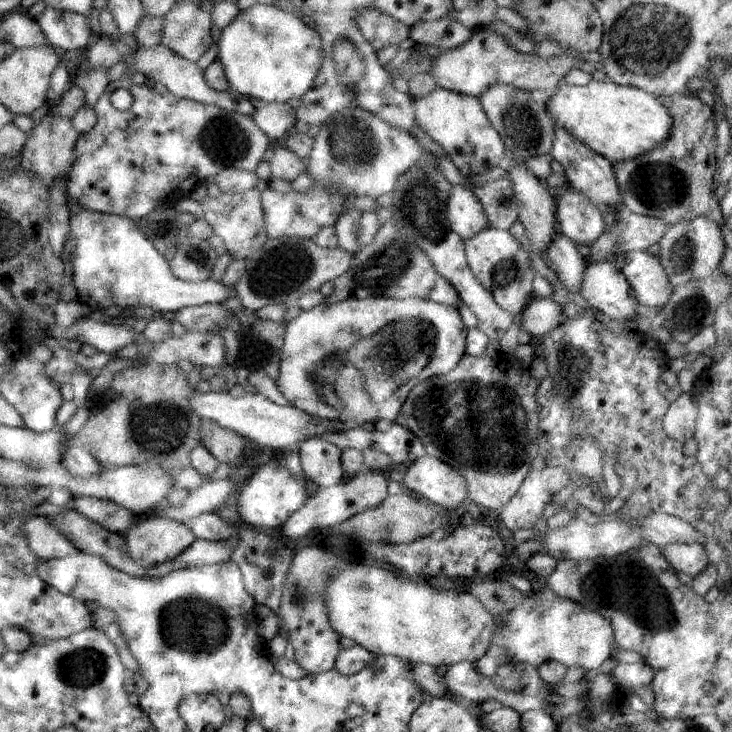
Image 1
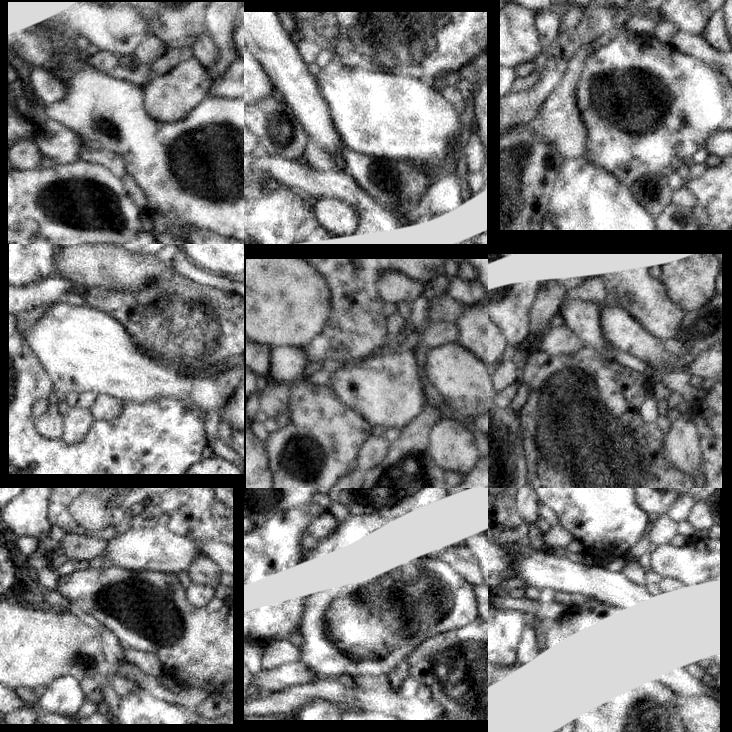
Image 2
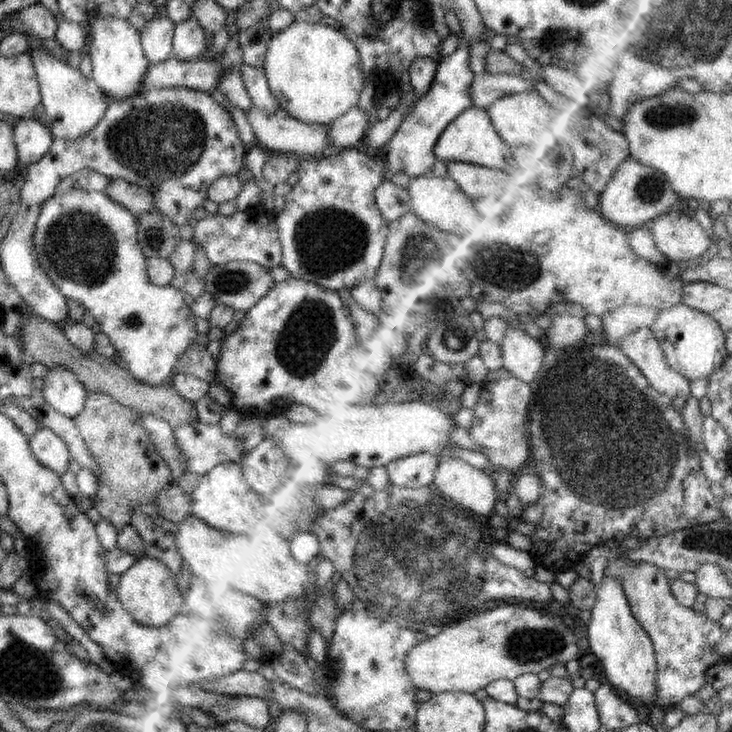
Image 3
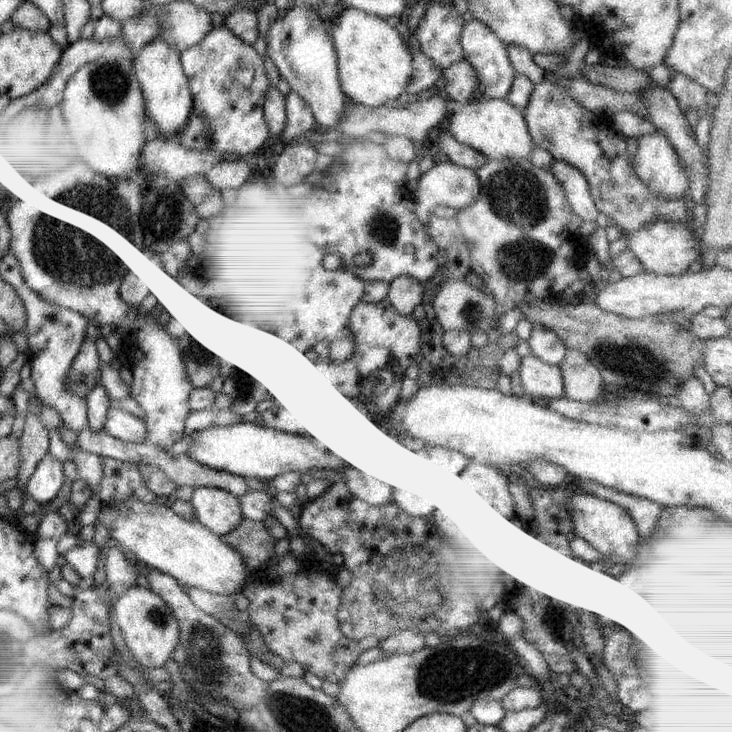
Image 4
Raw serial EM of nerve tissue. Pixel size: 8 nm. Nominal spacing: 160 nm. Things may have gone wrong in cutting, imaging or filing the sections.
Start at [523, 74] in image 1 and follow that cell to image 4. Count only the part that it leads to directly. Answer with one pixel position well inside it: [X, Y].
[556, 122]

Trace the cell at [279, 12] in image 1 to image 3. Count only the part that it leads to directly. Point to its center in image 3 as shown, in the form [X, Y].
[315, 73]

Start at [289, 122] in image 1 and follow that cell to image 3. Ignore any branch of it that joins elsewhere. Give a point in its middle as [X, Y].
[348, 129]

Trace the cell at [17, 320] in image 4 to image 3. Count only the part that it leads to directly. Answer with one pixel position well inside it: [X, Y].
[46, 342]

